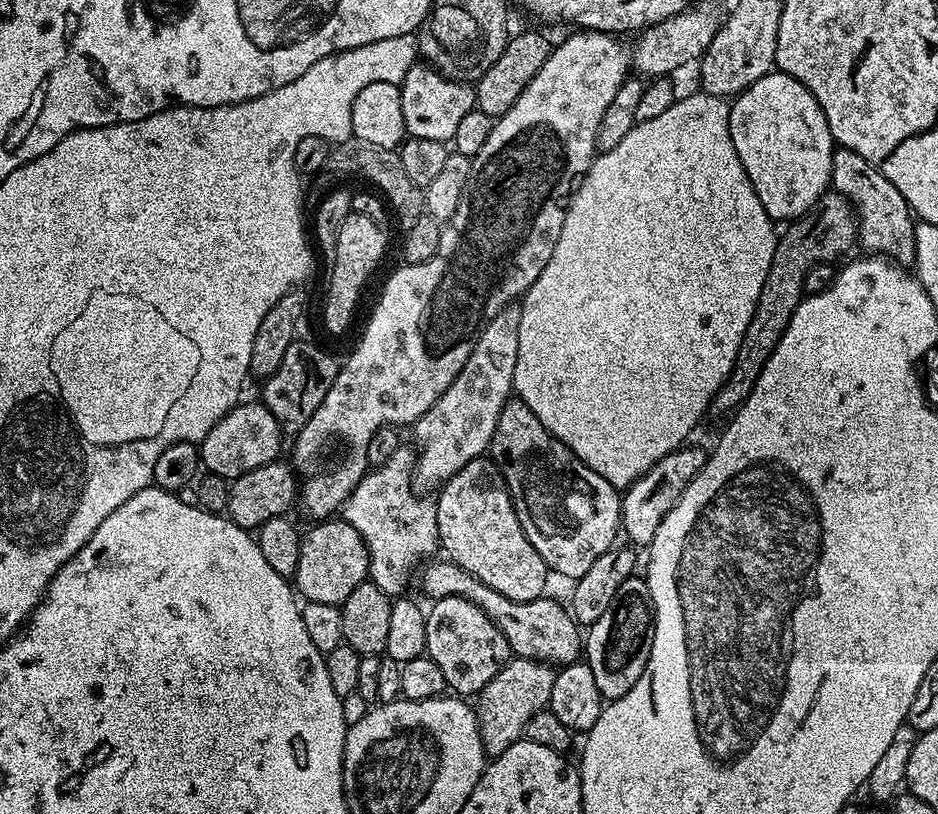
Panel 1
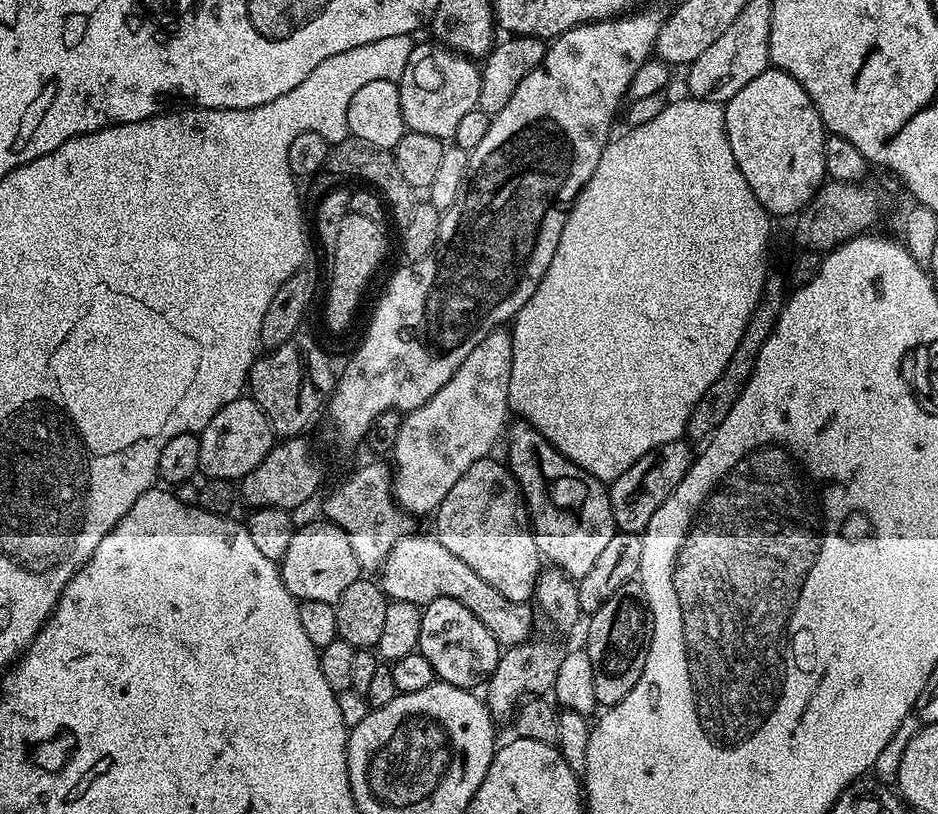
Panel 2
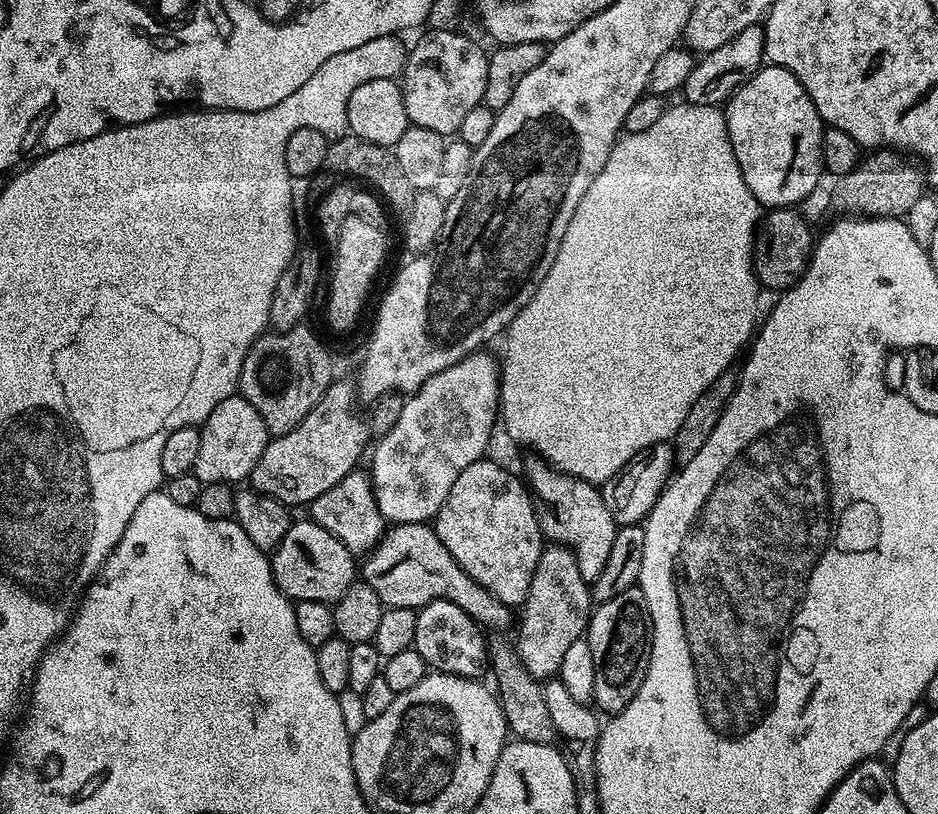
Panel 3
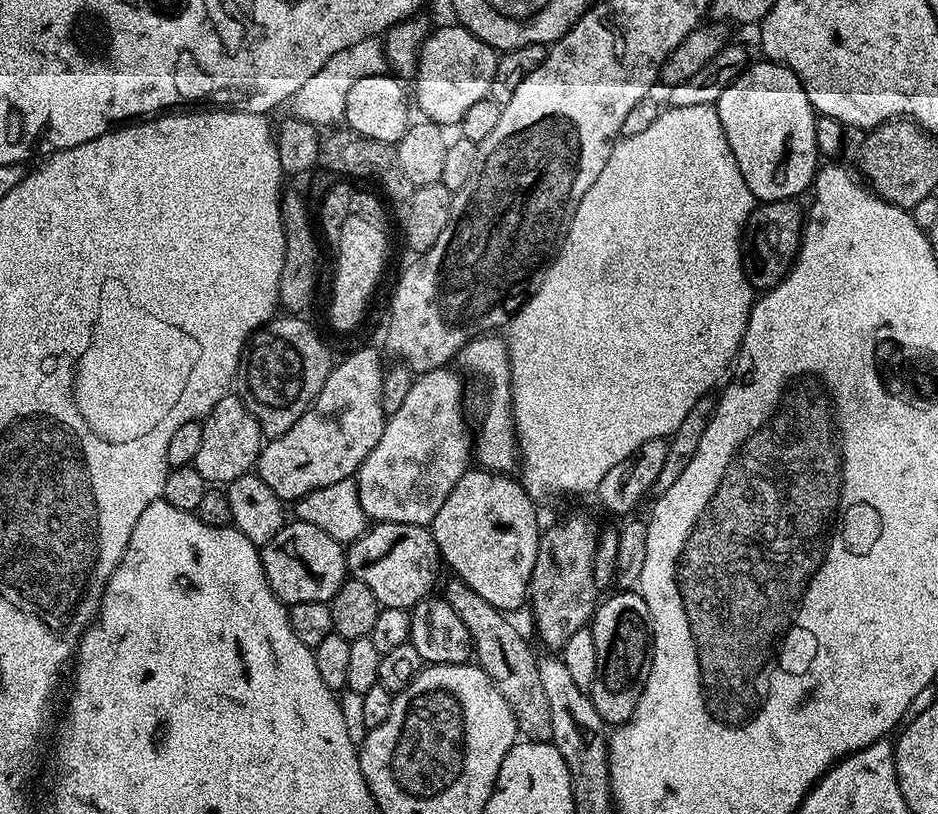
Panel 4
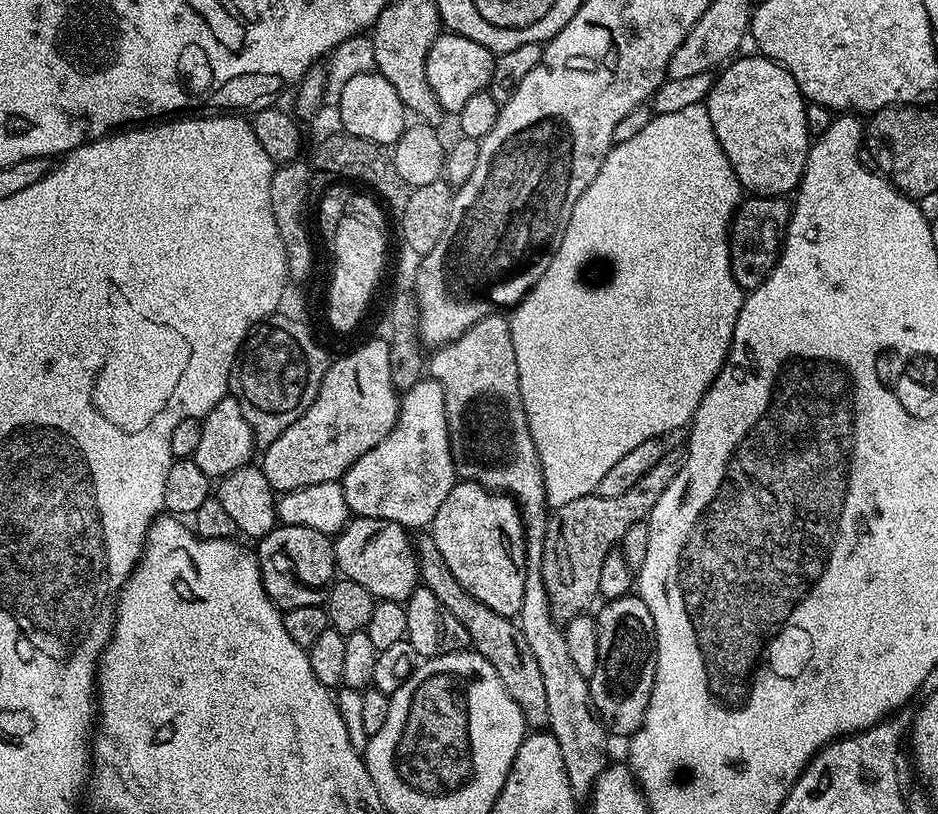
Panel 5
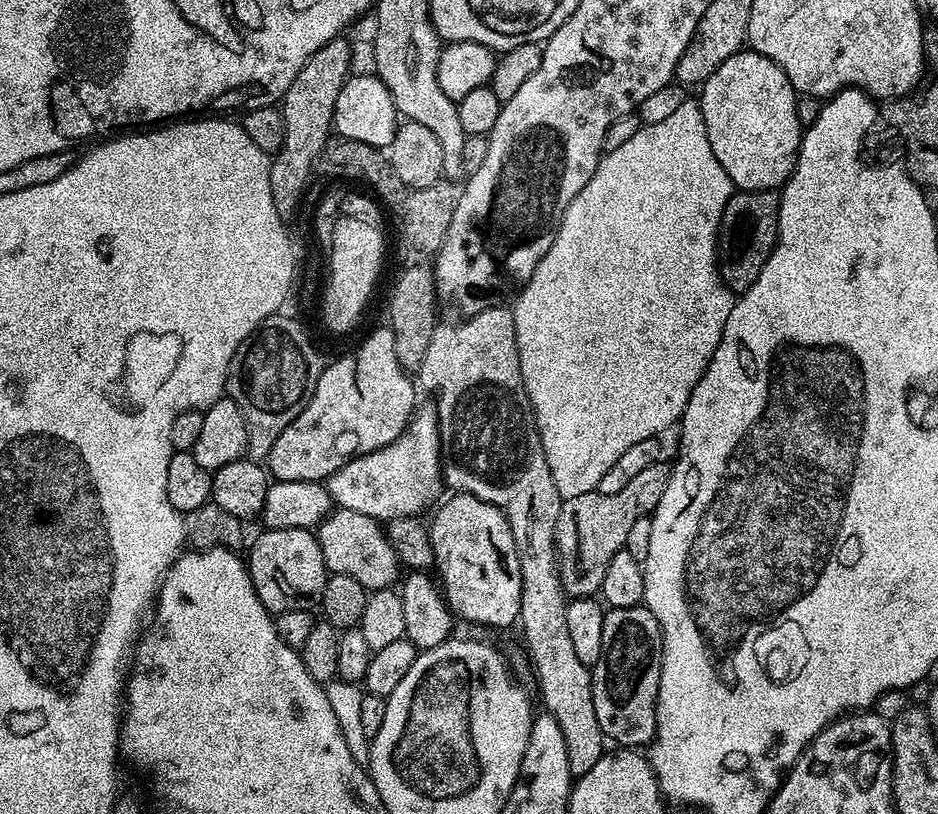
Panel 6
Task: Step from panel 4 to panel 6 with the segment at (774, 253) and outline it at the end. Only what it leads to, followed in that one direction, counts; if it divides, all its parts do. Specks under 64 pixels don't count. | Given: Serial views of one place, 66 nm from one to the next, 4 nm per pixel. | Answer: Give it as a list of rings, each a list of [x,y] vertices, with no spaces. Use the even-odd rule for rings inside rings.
[[[733,191],[730,202],[726,202],[724,219],[720,222],[720,235],[716,241],[716,266],[720,269],[720,281],[733,294],[745,292],[762,274],[762,266],[772,253],[778,234],[780,197],[775,191]]]

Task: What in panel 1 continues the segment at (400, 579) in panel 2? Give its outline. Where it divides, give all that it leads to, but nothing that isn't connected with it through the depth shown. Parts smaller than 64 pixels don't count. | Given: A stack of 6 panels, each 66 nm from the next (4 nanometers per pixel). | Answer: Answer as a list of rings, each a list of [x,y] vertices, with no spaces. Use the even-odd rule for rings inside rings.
[[[436,558],[425,563],[419,576],[421,590],[426,595],[432,596],[433,601],[441,600],[447,596],[457,596],[474,602],[474,606],[481,608],[495,622],[498,630],[502,630],[509,649],[517,657],[525,660],[542,660],[545,664],[553,666],[574,664],[581,659],[581,629],[572,619],[571,611],[565,605],[563,608],[558,601],[548,600],[549,598],[531,600],[530,602],[511,600],[498,594],[498,590],[486,586],[486,582],[482,582],[474,574],[462,570],[462,566],[453,564],[447,558]]]

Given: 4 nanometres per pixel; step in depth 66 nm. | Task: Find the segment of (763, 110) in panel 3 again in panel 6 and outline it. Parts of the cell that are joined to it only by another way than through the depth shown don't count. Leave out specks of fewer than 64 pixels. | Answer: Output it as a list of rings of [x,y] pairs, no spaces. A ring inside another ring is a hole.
[[[741,50],[726,58],[726,62],[722,62],[722,66],[718,66],[718,70],[714,70],[714,74],[704,81],[699,92],[698,103],[706,122],[710,150],[714,150],[714,158],[722,162],[722,170],[730,174],[733,185],[745,192],[771,192],[783,188],[796,165],[802,135],[796,109],[798,93],[786,74],[774,62],[770,62],[770,58],[751,50]]]

